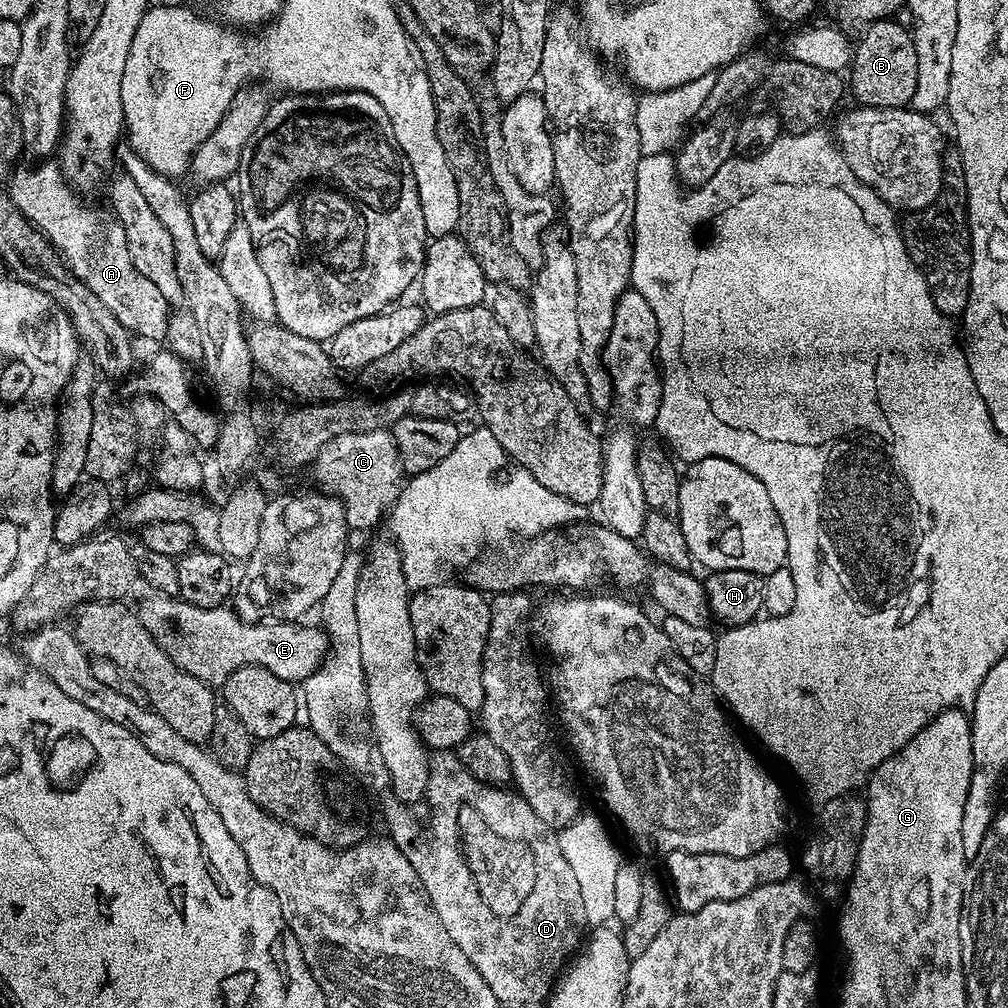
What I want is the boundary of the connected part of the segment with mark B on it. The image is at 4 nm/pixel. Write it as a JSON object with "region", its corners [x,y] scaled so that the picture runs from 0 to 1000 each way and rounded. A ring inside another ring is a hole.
{"region":[[[889,18],[866,20],[856,29],[857,37],[853,44],[848,45],[843,72],[845,71],[845,83],[843,79],[843,91],[849,94],[848,102],[863,107],[895,107],[904,104],[907,97],[907,85],[911,85],[911,54],[905,41],[904,31],[889,21]]]}

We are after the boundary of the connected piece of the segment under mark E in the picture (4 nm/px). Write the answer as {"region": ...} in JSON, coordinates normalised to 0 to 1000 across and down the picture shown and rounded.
{"region":[[[172,590],[148,591],[149,593],[145,594],[135,607],[144,625],[154,633],[158,643],[179,664],[209,683],[221,682],[228,669],[246,660],[255,660],[280,673],[281,676],[298,679],[314,666],[327,645],[325,631],[314,620],[304,621],[302,617],[297,616],[242,616],[235,610],[233,604],[222,603],[220,599],[210,603],[200,603]]]}

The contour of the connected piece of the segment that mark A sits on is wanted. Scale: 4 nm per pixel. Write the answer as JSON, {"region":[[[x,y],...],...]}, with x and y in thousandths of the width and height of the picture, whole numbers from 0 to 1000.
{"region":[[[57,160],[44,161],[37,166],[21,165],[13,168],[8,189],[22,213],[48,235],[68,269],[96,292],[130,330],[160,338],[169,300],[134,264],[124,228],[114,213],[83,200]]]}

